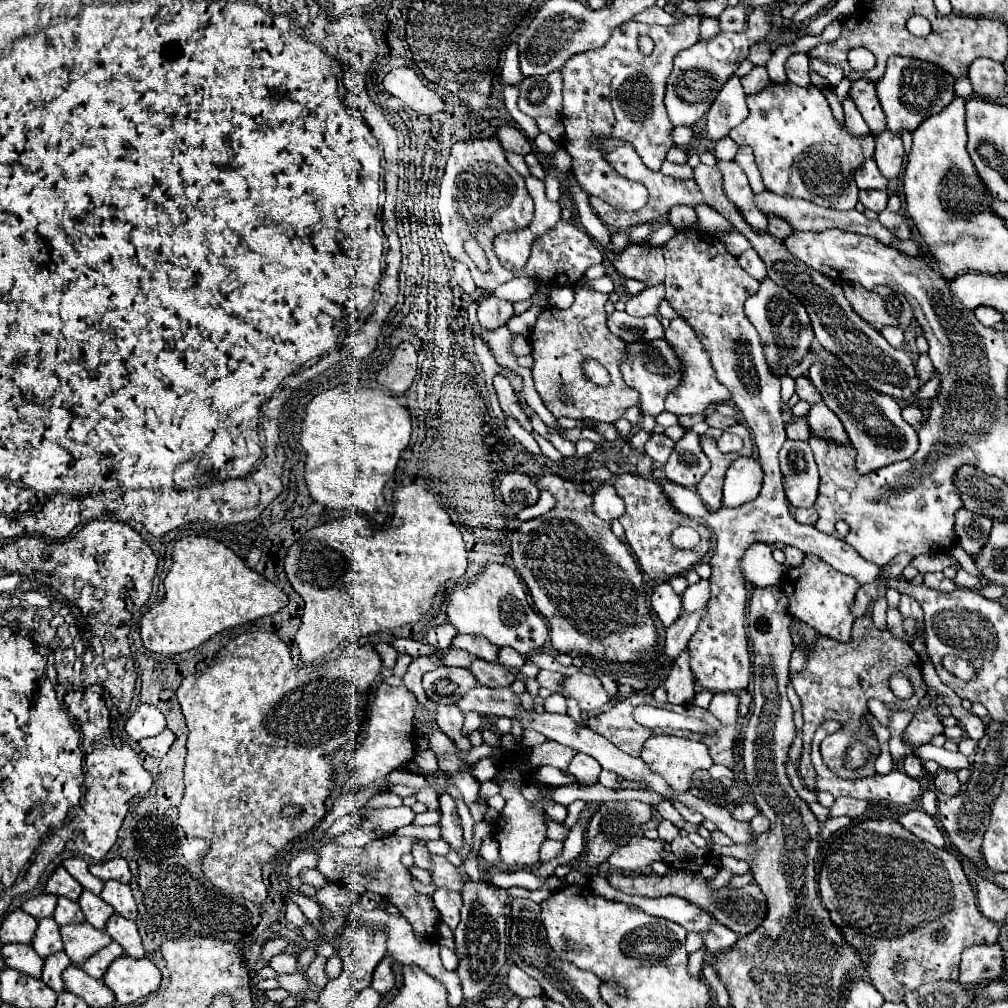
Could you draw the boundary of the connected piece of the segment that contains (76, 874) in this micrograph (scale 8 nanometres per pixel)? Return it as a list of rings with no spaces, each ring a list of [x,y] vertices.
[[[67,858],[67,860],[63,860],[63,866],[65,866],[65,870],[67,870],[85,890],[91,890],[93,894],[101,894],[103,882],[97,880],[97,878],[89,872],[89,864],[87,864],[83,858]]]

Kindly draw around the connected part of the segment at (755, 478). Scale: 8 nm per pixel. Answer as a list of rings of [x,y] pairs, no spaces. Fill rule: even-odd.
[[[737,458],[727,474],[723,484],[723,506],[737,508],[759,496],[763,472],[755,458]]]

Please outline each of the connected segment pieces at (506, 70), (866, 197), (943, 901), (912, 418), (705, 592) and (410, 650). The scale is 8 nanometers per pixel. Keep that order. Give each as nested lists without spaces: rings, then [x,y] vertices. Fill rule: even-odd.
[[[511,44],[505,52],[505,64],[501,70],[501,78],[505,84],[519,84],[523,74],[519,70],[519,50],[516,44]]]
[[[859,190],[859,202],[863,202],[865,208],[881,212],[887,208],[887,190]]]
[[[869,818],[849,826],[845,836],[837,836],[819,874],[819,894],[845,940],[867,958],[871,982],[887,1002],[903,1002],[905,992],[925,982],[957,980],[961,952],[973,944],[995,944],[999,934],[999,926],[981,914],[961,862],[951,852],[917,840],[895,818]],[[941,928],[945,928],[945,940],[933,936]],[[897,958],[905,958],[905,970],[893,970]]]
[[[905,406],[905,408],[903,408],[903,418],[905,418],[905,422],[909,422],[911,426],[921,424],[921,420],[923,420],[921,414],[923,414],[923,412],[921,412],[919,408],[915,408],[915,406]]]
[[[701,580],[699,584],[689,586],[683,592],[683,612],[695,612],[705,606],[709,598],[709,580]]]
[[[397,638],[393,642],[395,650],[401,652],[401,654],[409,654],[413,658],[419,658],[419,656],[429,656],[435,652],[435,648],[431,648],[431,644],[427,642],[419,642],[419,640],[411,640],[411,638]]]

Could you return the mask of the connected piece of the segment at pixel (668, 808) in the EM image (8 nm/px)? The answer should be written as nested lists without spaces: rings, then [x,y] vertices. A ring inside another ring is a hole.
[[[663,800],[663,802],[659,802],[659,804],[655,804],[653,806],[653,810],[661,816],[661,818],[667,818],[667,820],[671,820],[677,828],[681,828],[681,830],[687,830],[687,832],[697,832],[697,826],[693,826],[693,824],[689,824],[687,820],[683,820],[683,816],[673,808],[673,804],[669,802],[669,800]]]

